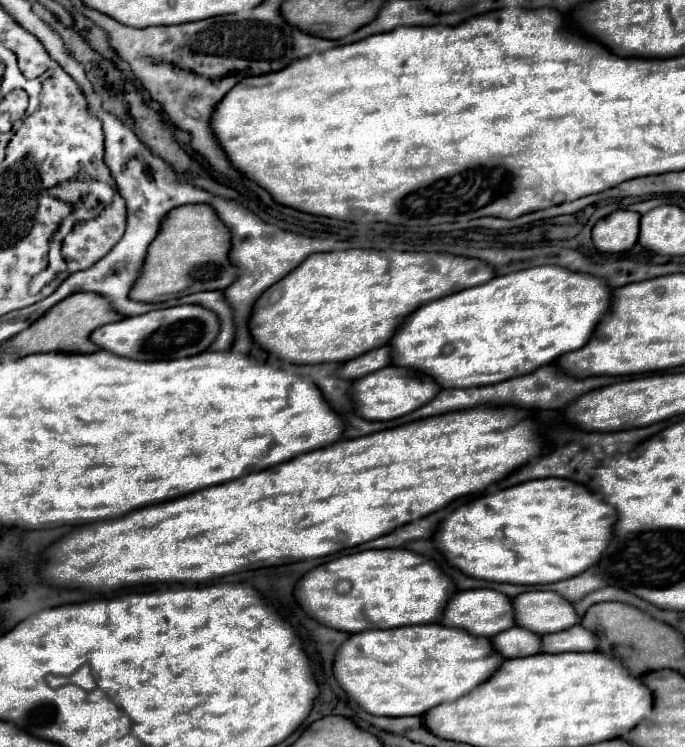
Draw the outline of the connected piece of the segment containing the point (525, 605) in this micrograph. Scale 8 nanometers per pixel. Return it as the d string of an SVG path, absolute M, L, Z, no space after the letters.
M528 591L512 597L516 605L516 625L536 635L564 631L578 623L570 601L552 591Z

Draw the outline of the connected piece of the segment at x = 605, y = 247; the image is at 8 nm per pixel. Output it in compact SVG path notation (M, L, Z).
M614 211L592 229L594 247L600 253L622 253L638 241L640 215L634 211Z

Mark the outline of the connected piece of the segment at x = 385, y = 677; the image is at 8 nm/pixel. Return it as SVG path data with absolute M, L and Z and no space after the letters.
M414 625L400 629L370 629L348 637L334 655L334 677L340 687L354 699L366 713L382 717L404 717L404 715L422 715L424 711L444 703L454 701L478 683L486 681L504 659L496 655L490 647L490 639L474 637L468 631L442 627L442 625Z

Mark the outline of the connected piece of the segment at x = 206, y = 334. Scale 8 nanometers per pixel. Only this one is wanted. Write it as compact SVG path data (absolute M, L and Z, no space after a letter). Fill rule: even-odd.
M178 305L170 309L156 309L144 315L126 317L92 331L92 343L118 357L134 361L164 361L198 355L218 335L218 317L198 305Z

